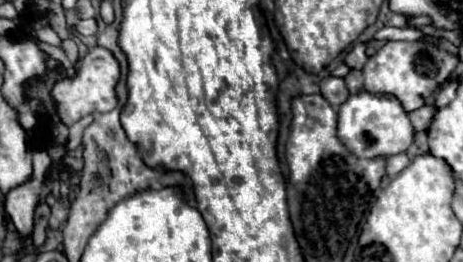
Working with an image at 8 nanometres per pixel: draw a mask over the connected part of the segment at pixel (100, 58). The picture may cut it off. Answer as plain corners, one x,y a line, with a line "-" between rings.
94,47
90,49
84,59
78,59
74,65
74,75
72,77
64,77
60,81
54,83
52,87
52,99
54,99
54,107
56,107
56,115
60,117
60,121
70,127
74,125
78,119
82,119
88,113
104,113
116,107
116,93
114,93
114,85
120,77
120,65
118,61
112,57
112,53
104,47

